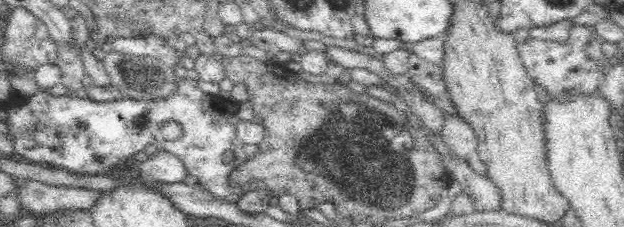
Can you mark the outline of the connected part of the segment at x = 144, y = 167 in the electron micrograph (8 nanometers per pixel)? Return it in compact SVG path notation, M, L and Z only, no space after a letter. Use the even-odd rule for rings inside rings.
M162 151L146 161L139 162L132 169L147 179L167 183L182 182L187 175L179 158Z

